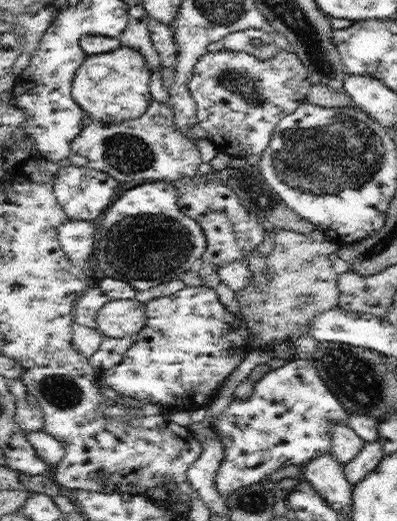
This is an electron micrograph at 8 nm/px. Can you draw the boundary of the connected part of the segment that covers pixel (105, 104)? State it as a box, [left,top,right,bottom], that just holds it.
[73,45,155,122]

